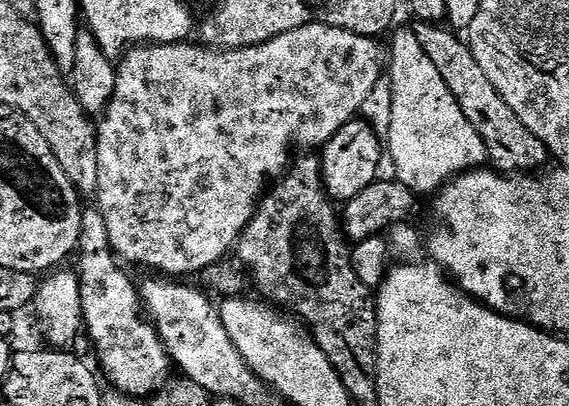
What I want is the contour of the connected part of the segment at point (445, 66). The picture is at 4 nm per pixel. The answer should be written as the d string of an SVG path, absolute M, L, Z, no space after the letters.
M419 21L413 27L417 41L421 41L421 49L433 61L437 73L441 73L445 85L449 85L449 93L453 93L453 101L461 105L461 113L469 120L469 125L481 133L481 141L485 141L487 150L487 163L494 170L504 175L517 175L520 173L535 173L546 168L549 163L547 146L521 122L521 117L509 109L505 97L493 89L493 81L485 74L485 69L477 65L477 57L473 57L470 42L458 39L454 30L438 23Z

